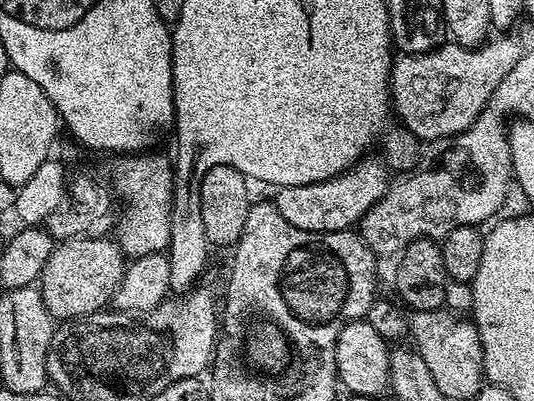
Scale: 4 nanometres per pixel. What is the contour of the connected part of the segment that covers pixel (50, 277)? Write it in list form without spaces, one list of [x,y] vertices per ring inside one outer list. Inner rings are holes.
[[[96,236],[58,243],[51,258],[47,258],[39,281],[41,297],[50,316],[54,321],[64,322],[102,311],[116,294],[126,267],[127,257],[116,239]]]

